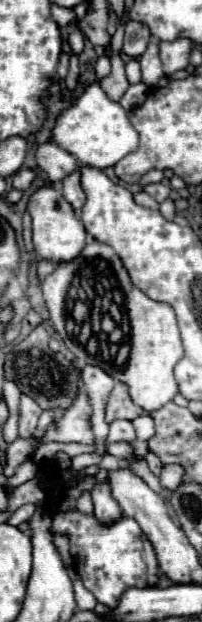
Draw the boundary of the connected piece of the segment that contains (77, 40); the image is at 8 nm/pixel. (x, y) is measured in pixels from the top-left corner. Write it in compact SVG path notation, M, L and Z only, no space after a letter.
M75 30L71 36L69 36L69 46L71 46L71 54L81 54L83 52L83 44L85 44L85 38L81 34L81 30Z

